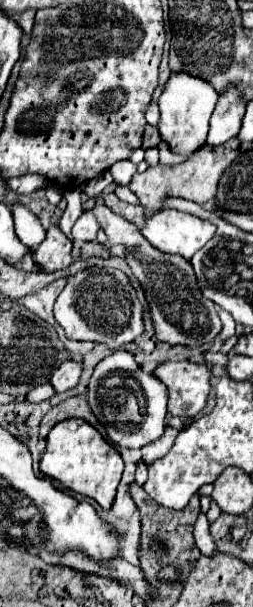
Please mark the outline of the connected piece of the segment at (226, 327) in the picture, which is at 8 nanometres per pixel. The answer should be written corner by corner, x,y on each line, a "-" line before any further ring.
219,309
219,317
221,317
221,321
223,321
223,331
221,331
221,335
219,335
219,341
227,341
229,337
235,335
235,321
233,321
233,317
231,317
227,311
223,311
223,309

